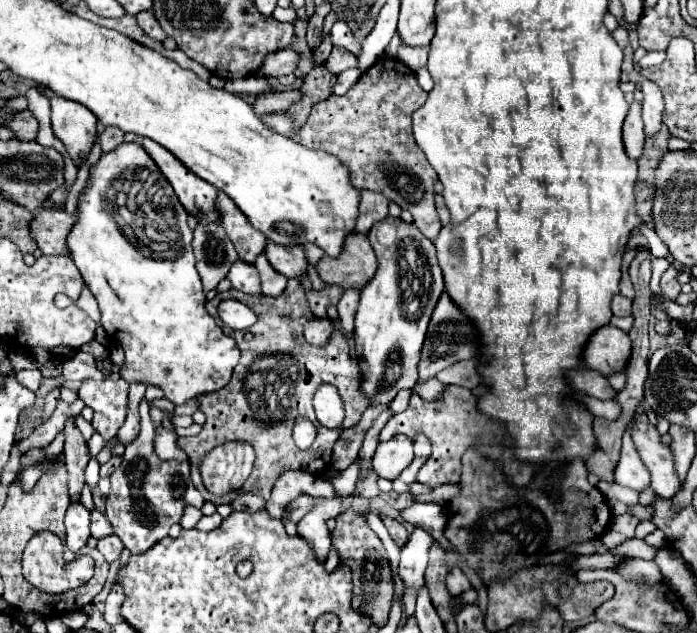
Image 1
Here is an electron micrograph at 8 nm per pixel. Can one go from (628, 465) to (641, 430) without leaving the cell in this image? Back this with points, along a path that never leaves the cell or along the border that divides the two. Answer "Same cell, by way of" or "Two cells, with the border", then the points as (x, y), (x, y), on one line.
Two cells, with the border (632, 420), (632, 441), (643, 464), (650, 472), (650, 485)

